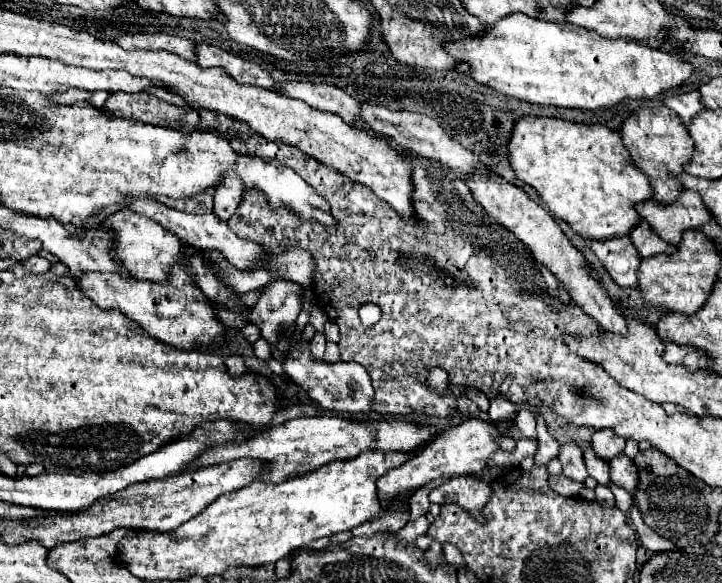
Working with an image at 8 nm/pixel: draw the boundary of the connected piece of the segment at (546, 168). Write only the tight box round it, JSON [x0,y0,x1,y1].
[509,116,653,240]

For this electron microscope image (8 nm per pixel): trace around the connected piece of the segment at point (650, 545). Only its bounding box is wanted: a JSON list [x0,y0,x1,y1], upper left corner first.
[629,504,675,552]

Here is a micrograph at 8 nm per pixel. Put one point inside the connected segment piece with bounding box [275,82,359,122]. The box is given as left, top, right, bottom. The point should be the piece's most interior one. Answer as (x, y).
(329, 97)

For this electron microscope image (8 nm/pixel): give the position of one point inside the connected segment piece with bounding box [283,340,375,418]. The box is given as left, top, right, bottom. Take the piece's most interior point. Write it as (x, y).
(345, 389)

